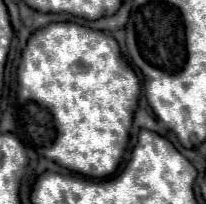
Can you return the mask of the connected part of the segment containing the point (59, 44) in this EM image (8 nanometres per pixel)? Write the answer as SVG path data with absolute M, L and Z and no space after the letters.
M76 22L48 24L28 38L16 70L16 80L22 122L40 156L88 178L104 178L118 168L128 144L132 116L138 106L140 82L112 34Z

